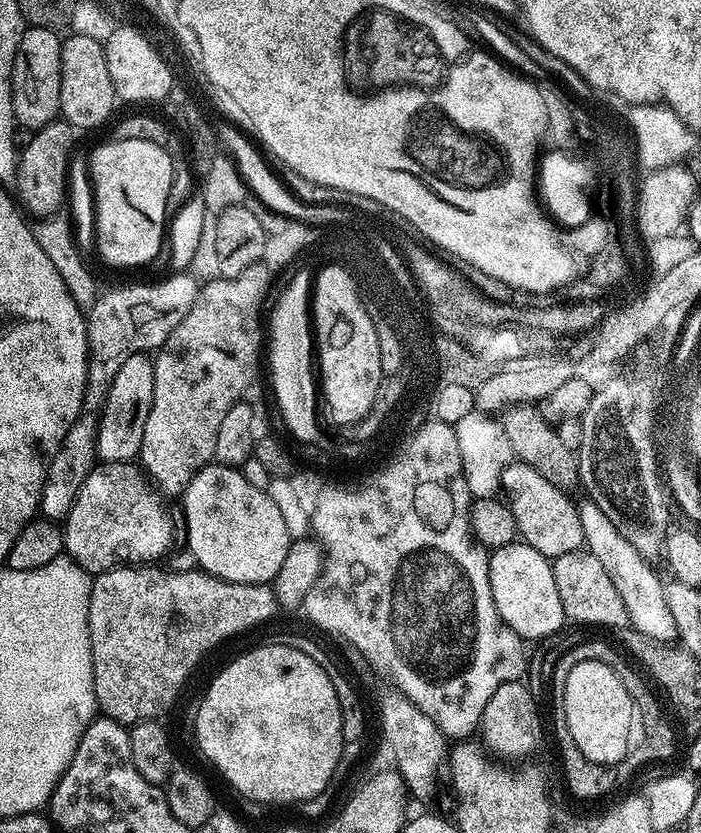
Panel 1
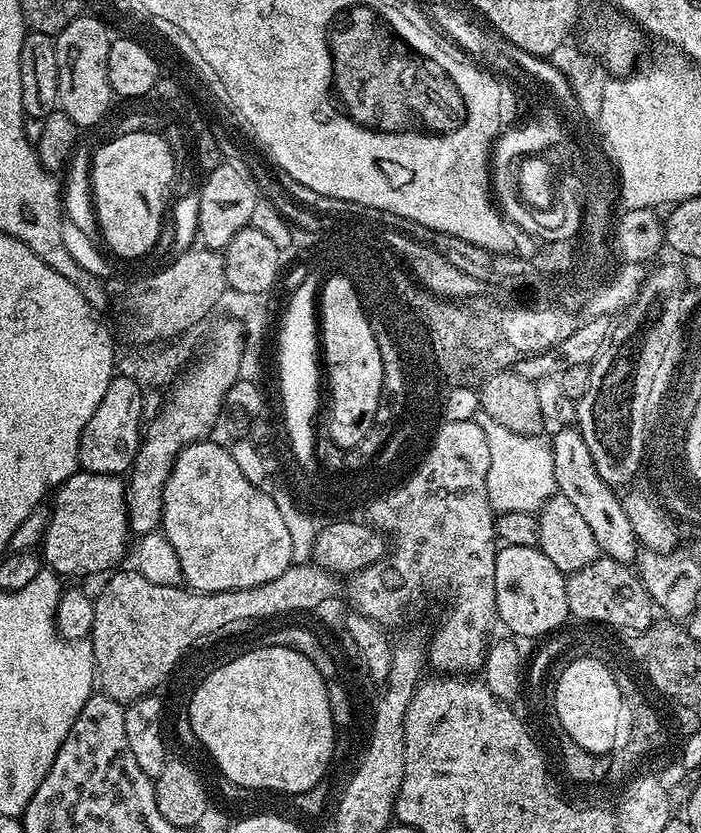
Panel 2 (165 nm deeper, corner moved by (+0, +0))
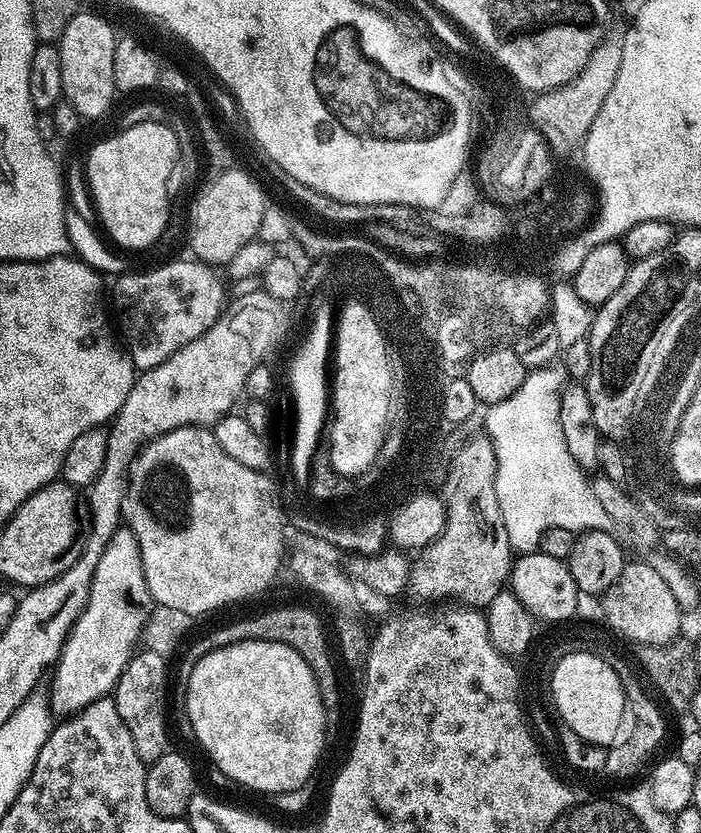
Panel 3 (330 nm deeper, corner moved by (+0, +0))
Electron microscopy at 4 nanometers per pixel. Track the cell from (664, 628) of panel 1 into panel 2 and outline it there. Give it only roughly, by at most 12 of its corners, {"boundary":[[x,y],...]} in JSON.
{"boundary":[[576,426],[550,436],[557,493],[603,555],[635,561],[617,489],[602,482]]}

